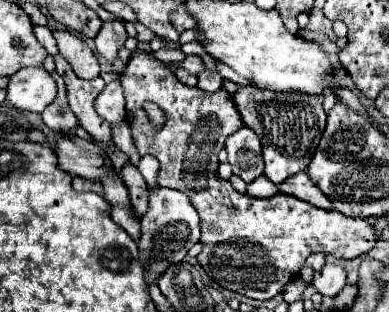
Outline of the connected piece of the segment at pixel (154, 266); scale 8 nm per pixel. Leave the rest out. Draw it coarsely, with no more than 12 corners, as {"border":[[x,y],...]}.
{"border":[[150,191],[138,261],[156,283],[200,237],[188,195]]}

